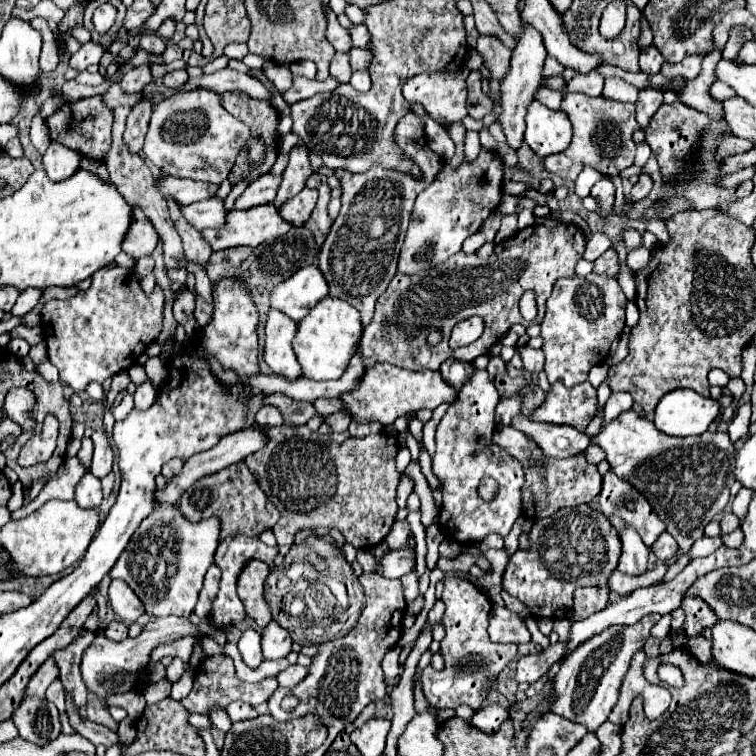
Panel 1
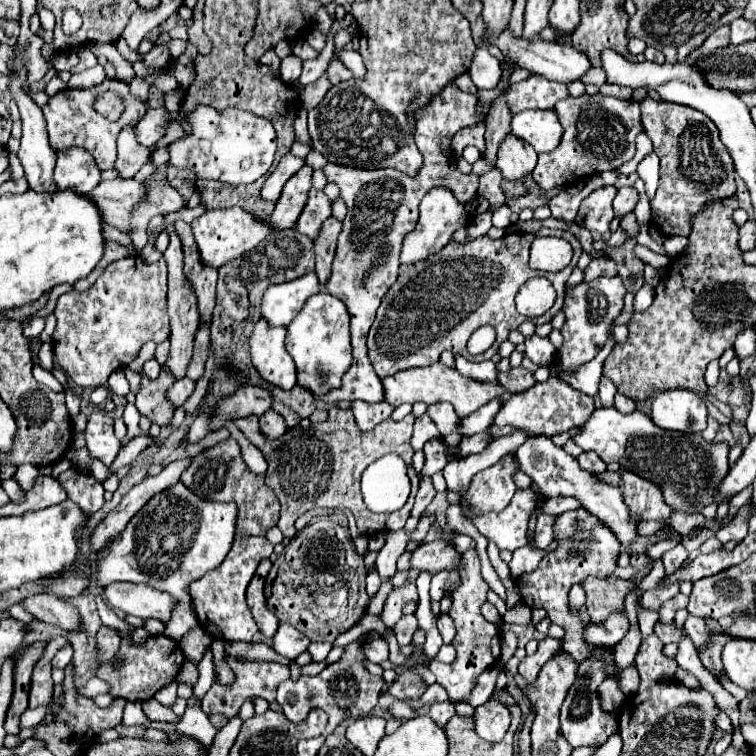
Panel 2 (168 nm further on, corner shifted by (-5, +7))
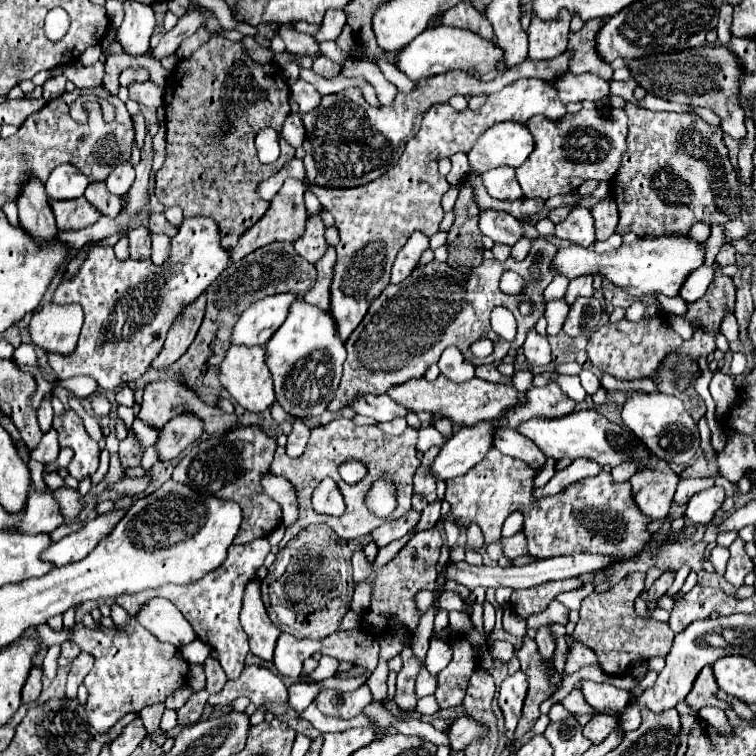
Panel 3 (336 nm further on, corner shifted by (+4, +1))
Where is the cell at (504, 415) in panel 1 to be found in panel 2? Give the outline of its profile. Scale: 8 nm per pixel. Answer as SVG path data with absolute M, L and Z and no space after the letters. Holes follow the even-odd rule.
M495 398L495 402L487 402L487 406L481 406L479 410L463 418L461 436L473 436L475 432L487 432L491 428L495 414L499 412L499 406L503 406L503 398Z

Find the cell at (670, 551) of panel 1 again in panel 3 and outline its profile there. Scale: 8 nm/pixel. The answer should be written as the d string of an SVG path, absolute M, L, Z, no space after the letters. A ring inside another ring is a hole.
M668 570L668 572L664 572L664 574L662 574L662 576L660 576L652 586L650 586L648 596L646 596L646 606L648 606L650 610L656 608L658 600L668 592L668 588L672 586L672 582L674 582L674 572Z

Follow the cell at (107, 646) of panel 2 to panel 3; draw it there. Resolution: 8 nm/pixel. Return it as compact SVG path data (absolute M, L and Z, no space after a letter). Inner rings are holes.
M82 652L70 666L70 672L68 672L68 680L66 680L66 696L68 698L76 698L76 690L78 686L82 684L84 676L92 670L94 666L94 658L86 652Z

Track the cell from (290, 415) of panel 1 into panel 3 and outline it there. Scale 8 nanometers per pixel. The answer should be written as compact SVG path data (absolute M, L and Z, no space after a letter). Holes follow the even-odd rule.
M182 414L170 420L160 432L156 440L158 460L174 460L178 458L190 444L194 444L202 434L202 422L196 416Z

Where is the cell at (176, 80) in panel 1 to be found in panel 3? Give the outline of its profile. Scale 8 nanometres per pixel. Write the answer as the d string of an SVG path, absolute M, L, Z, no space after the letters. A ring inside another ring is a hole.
M134 82L128 86L128 94L132 100L136 100L140 106L146 106L146 108L158 108L164 104L162 100L162 94L164 94L164 88L162 86L156 86L154 82Z

